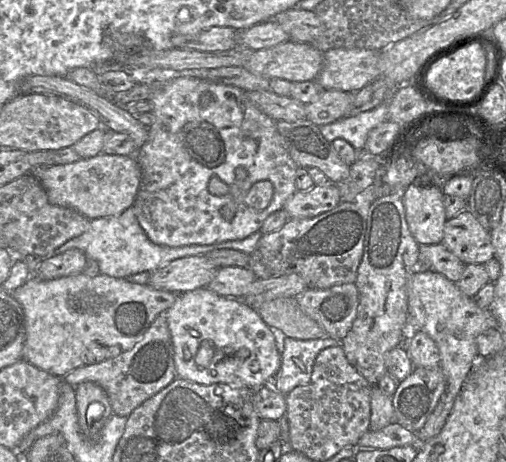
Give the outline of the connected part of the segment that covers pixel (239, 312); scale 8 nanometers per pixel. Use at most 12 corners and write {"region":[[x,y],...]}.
{"region":[[208,287],[166,315],[177,377],[256,391],[280,368],[256,308]]}

